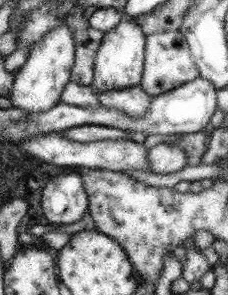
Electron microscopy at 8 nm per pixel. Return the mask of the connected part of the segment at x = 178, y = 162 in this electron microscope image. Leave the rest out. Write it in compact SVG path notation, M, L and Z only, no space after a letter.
M160 143L150 148L147 155L151 171L158 175L180 171L187 165L188 155L177 145Z

